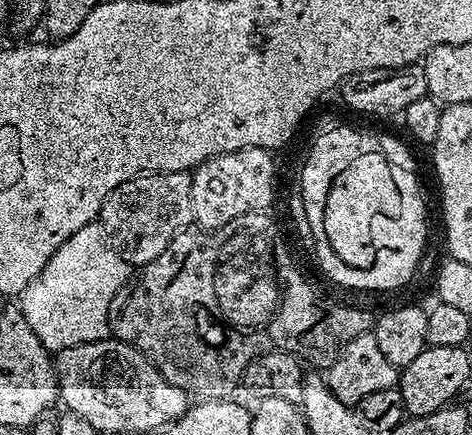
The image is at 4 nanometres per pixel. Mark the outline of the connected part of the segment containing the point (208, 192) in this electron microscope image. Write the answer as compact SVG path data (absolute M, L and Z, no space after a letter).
M246 147L203 161L192 173L192 215L201 229L218 230L247 213L262 213L272 208L276 197L276 161L271 152Z

